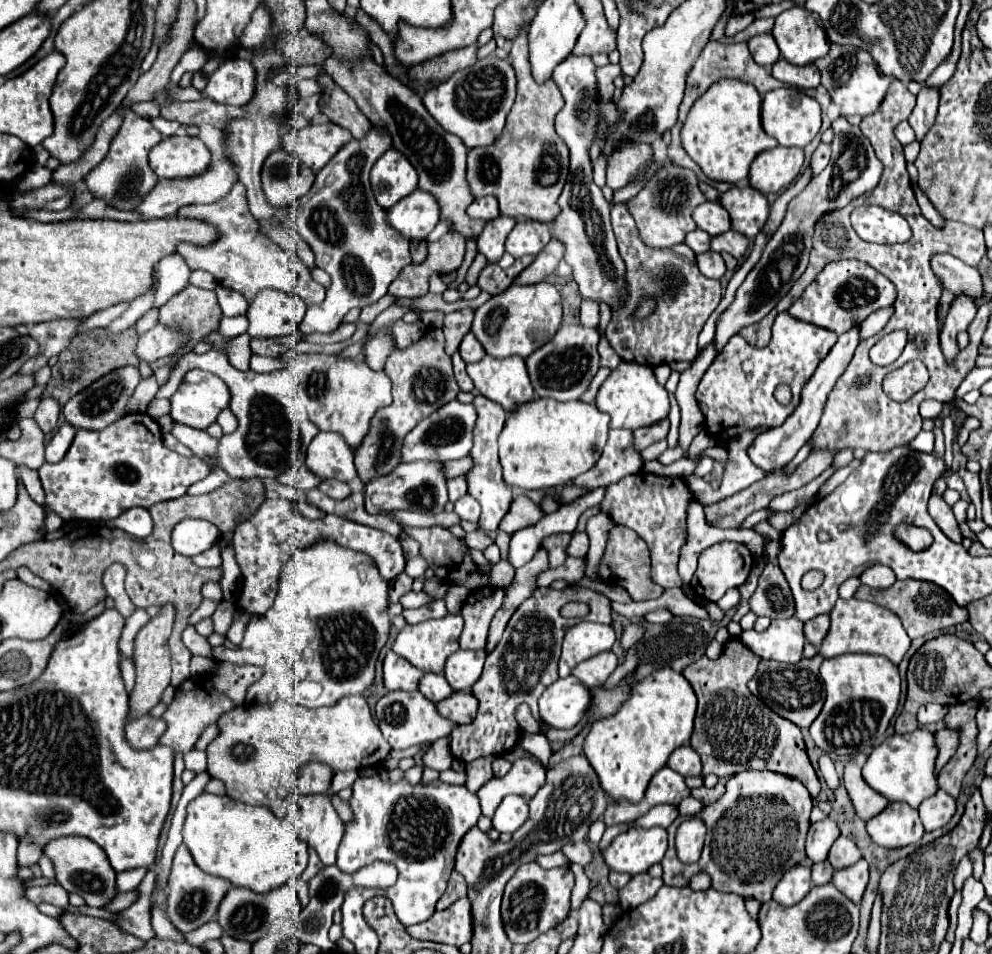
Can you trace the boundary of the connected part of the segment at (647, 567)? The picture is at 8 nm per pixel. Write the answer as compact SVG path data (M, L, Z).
M615 525L609 531L609 541L607 541L607 547L605 547L605 553L601 557L597 573L599 573L599 579L603 583L607 583L607 585L619 585L625 591L629 591L629 595L633 597L633 601L657 599L665 591L661 585L657 585L651 579L651 557L649 557L647 543L633 529L627 529L623 525Z

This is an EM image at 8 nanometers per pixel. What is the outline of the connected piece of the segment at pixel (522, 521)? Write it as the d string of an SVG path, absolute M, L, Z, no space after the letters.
M517 495L507 511L507 515L501 519L499 523L499 531L513 535L515 531L535 525L539 519L543 517L543 511L539 509L539 505L535 505L529 497L525 495Z

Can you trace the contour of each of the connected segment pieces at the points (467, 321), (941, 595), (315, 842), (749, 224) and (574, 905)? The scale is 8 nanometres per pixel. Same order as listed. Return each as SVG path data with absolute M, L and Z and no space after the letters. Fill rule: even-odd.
M461 309L445 315L443 333L445 333L445 351L449 355L457 351L461 339L471 329L471 321L473 321L473 309Z
M905 579L905 581L895 581L887 589L871 589L867 585L861 585L855 593L855 599L871 601L881 607L891 609L893 613L899 615L903 627L907 629L907 635L911 639L923 637L931 631L939 631L945 627L953 627L959 623L965 623L969 619L969 613L965 607L959 607L949 593L945 593L939 585L929 583L929 581L919 581L919 579Z
M303 795L297 799L299 817L295 833L309 847L313 847L323 861L331 865L337 859L337 849L343 837L343 821L333 809L327 795Z
M731 187L719 201L731 215L731 227L735 223L735 231L749 239L755 239L769 217L767 197L751 187Z
M572 863L572 868L575 877L575 886L572 890L571 895L571 909L569 914L573 914L581 905L583 899L588 896L590 890L590 881L588 877L585 875L584 867L579 864Z

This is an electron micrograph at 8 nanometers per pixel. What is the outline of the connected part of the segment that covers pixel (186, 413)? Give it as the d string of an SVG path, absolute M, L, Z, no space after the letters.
M193 369L183 377L179 389L171 397L171 417L177 423L207 429L227 405L227 385L207 371Z

